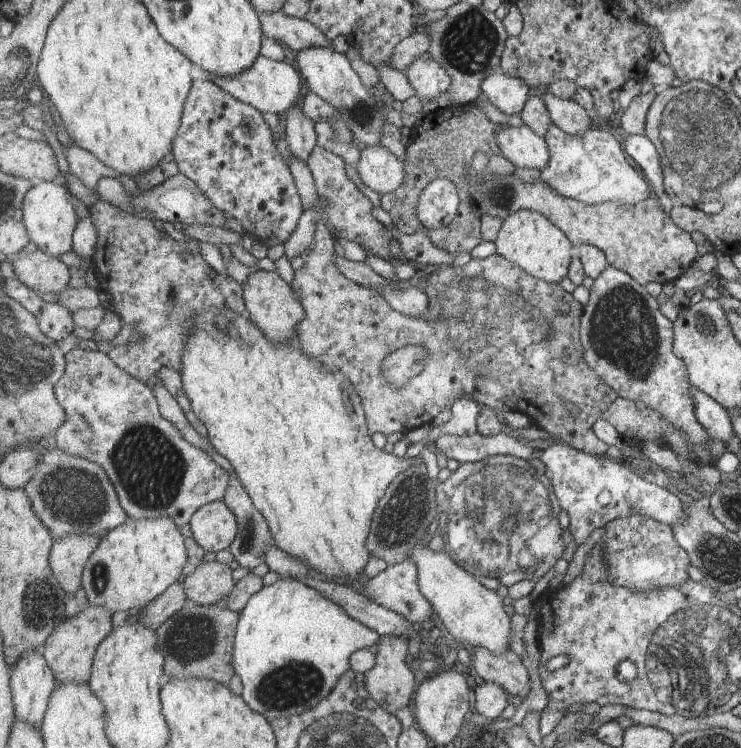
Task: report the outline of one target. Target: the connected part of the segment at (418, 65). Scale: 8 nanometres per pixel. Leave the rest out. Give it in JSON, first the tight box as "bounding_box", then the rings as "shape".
{"bounding_box":[407,52,452,100],"shape":[[[428,52],[408,66],[407,76],[417,96],[423,100],[437,98],[452,86],[452,76],[448,70]]]}

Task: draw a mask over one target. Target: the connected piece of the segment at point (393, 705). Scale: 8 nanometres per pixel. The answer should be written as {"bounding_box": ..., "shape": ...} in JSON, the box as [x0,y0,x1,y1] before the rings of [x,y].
{"bounding_box":[365,635,415,714],"shape":[[[387,635],[380,638],[377,644],[376,665],[365,675],[366,689],[374,696],[374,699],[382,704],[390,713],[395,714],[396,710],[405,708],[415,691],[415,674],[412,668],[407,666],[409,656],[409,642],[405,635]]]}

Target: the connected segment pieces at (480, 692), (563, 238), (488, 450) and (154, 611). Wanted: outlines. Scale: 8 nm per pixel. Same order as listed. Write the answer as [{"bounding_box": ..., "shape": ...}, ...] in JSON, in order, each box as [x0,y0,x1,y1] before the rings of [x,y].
[{"bounding_box":[474,681,508,719],"shape":[[[481,681],[474,685],[475,691],[475,708],[487,715],[488,718],[495,719],[507,708],[508,690],[495,681]]]},{"bounding_box":[495,210,572,283],"shape":[[[520,210],[503,220],[495,240],[496,252],[548,283],[559,283],[572,266],[572,240],[548,216],[537,211]]]},{"bounding_box":[435,430,536,464],"shape":[[[504,430],[501,434],[492,437],[479,432],[463,436],[444,434],[435,442],[436,450],[461,464],[483,461],[495,455],[509,455],[529,460],[536,454],[526,441],[505,433]]]},{"bounding_box":[138,582,189,630],"shape":[[[176,582],[141,610],[138,618],[143,624],[158,630],[170,618],[181,612],[188,603],[189,598],[184,583]]]}]

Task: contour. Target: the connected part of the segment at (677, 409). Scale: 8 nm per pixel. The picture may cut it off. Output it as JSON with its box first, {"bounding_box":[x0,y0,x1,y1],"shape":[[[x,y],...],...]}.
{"bounding_box":[582,265,711,466],"shape":[[[608,265],[594,280],[590,289],[591,298],[582,314],[582,343],[585,345],[585,360],[591,368],[617,392],[619,397],[625,397],[635,402],[643,401],[646,406],[656,408],[666,419],[678,429],[688,434],[690,451],[696,454],[692,462],[697,466],[710,463],[711,457],[706,453],[704,444],[707,433],[697,422],[692,397],[689,392],[688,373],[684,361],[676,356],[672,347],[672,322],[660,309],[655,297],[650,296],[645,285],[639,284],[628,272]]]}

